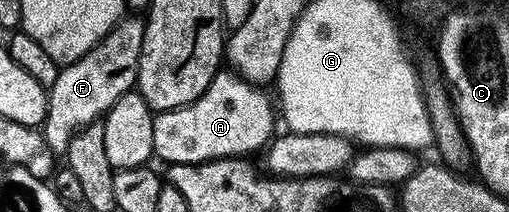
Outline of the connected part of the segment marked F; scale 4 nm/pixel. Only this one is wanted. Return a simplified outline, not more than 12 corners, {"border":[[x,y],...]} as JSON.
{"border":[[119,23],[49,86],[51,153],[138,84],[145,23]]}

